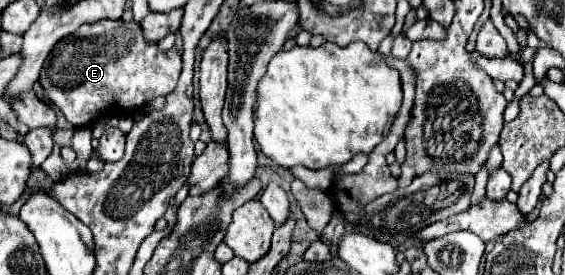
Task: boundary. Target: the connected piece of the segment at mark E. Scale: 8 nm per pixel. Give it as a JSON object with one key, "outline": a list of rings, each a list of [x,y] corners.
{"outline":[[[99,20],[95,24],[83,24],[73,34],[61,38],[47,60],[43,62],[39,82],[45,90],[45,96],[65,114],[65,118],[75,126],[91,124],[97,118],[107,116],[119,116],[121,108],[117,100],[129,100],[129,115],[131,111],[145,105],[144,101],[151,101],[157,96],[167,96],[175,90],[177,80],[181,74],[181,54],[171,48],[167,52],[161,52],[157,46],[149,46],[143,40],[141,26],[135,22],[123,22],[123,20]]]}

